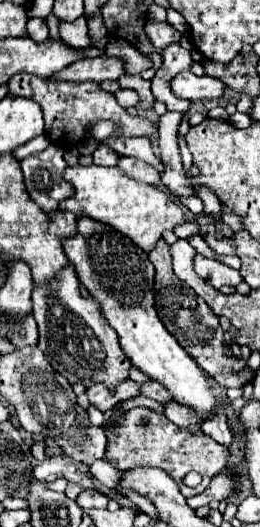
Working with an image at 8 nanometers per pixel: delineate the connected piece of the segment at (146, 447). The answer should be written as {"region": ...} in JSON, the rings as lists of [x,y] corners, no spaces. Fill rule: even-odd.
{"region":[[[132,408],[122,418],[118,430],[114,434],[110,434],[106,430],[106,436],[108,436],[108,448],[106,448],[104,456],[110,462],[114,462],[114,466],[118,470],[130,470],[134,466],[162,468],[180,484],[180,492],[186,498],[204,492],[206,486],[210,484],[210,480],[226,466],[226,458],[228,458],[228,448],[226,446],[214,442],[210,436],[182,434],[182,428],[178,428],[168,418],[156,414],[148,408]],[[192,470],[202,476],[202,482],[196,488],[190,488],[182,482],[182,478]]]}

